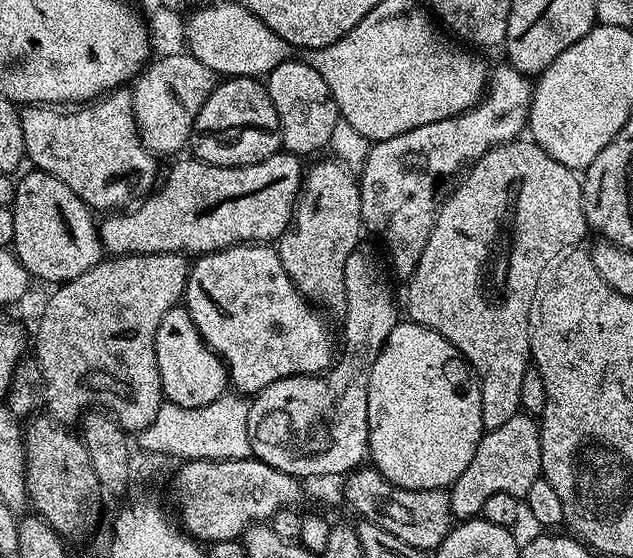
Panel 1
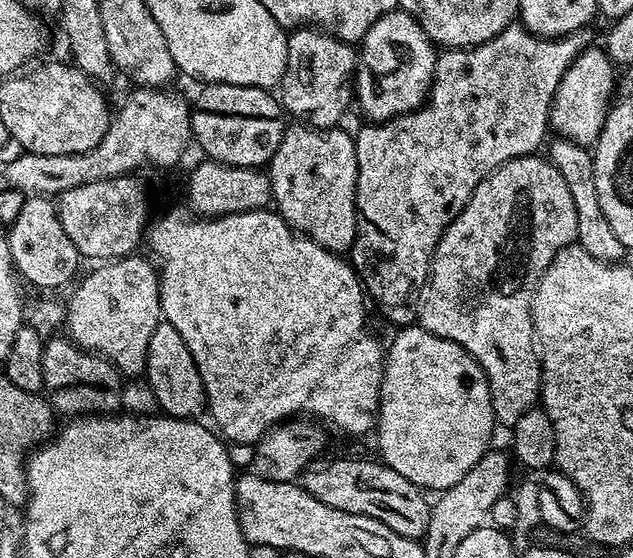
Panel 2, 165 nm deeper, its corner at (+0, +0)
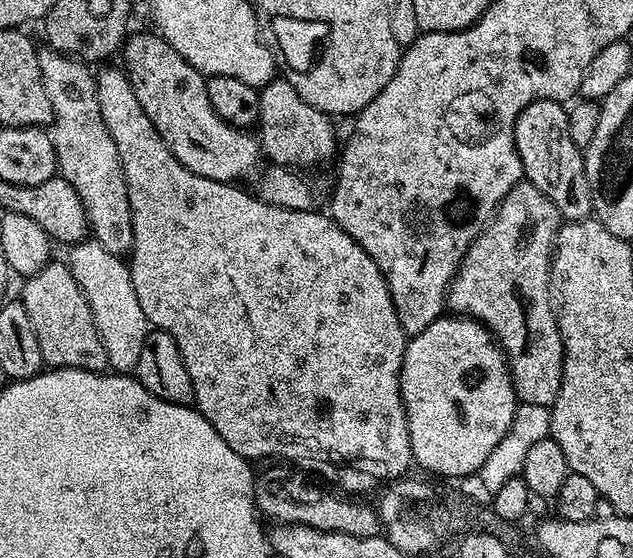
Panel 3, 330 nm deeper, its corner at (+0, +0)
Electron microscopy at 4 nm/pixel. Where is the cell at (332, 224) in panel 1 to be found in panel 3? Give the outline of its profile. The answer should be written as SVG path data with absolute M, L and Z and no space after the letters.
M283 78L271 80L265 88L259 89L259 93L260 118L258 129L260 128L260 132L258 131L258 143L263 155L271 163L281 164L283 168L293 170L308 170L304 168L312 168L315 164L324 164L332 155L332 159L337 155L338 143L335 138L335 128L332 125L333 117L314 106L310 106L310 102L306 102L306 98L302 98L298 94L298 90L294 90L294 86L290 86L288 80Z

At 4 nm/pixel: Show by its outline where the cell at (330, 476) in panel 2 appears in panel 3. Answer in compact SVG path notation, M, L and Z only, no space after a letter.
M268 468L256 476L256 507L265 517L273 516L276 524L301 524L314 530L341 532L354 538L370 538L382 532L380 517L372 504L359 504L344 496L335 496L316 484L307 484L300 476L291 476L282 469Z

